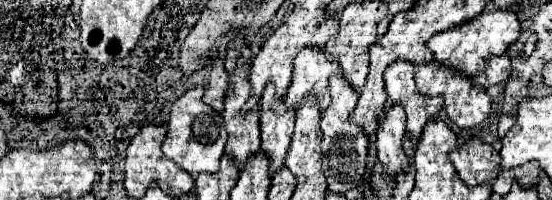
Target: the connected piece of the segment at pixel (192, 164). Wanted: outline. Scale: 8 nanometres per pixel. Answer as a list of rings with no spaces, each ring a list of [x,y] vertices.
[[[194,86],[174,102],[170,120],[168,120],[168,134],[162,142],[164,156],[176,162],[180,168],[190,172],[192,176],[200,172],[216,172],[220,166],[220,158],[224,154],[224,146],[226,146],[222,116],[202,102],[202,94],[204,94],[204,88]]]

